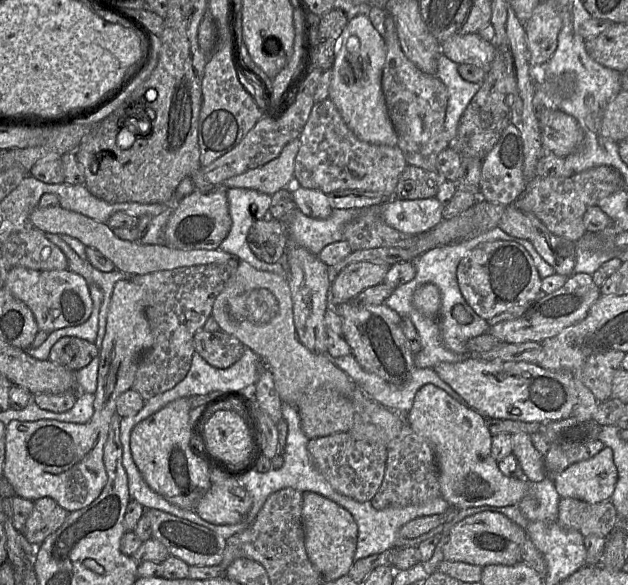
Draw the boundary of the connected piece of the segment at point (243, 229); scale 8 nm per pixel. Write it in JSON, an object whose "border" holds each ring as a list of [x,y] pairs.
{"border":[[[227,189],[232,226],[219,249],[237,256],[257,270],[286,275],[285,257],[283,261],[276,263],[263,262],[255,256],[247,242],[251,226],[257,220],[269,218],[271,197],[268,194],[251,189]]]}

